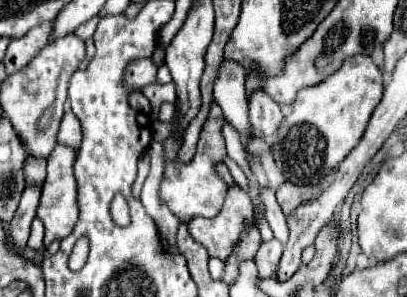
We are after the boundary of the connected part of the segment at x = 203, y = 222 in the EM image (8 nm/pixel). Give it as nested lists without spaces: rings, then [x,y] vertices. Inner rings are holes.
[[[233,186],[228,190],[223,208],[215,218],[193,218],[187,222],[189,234],[197,242],[203,242],[209,256],[217,256],[225,262],[243,228],[252,224],[251,210],[253,205],[248,194],[239,186]]]

